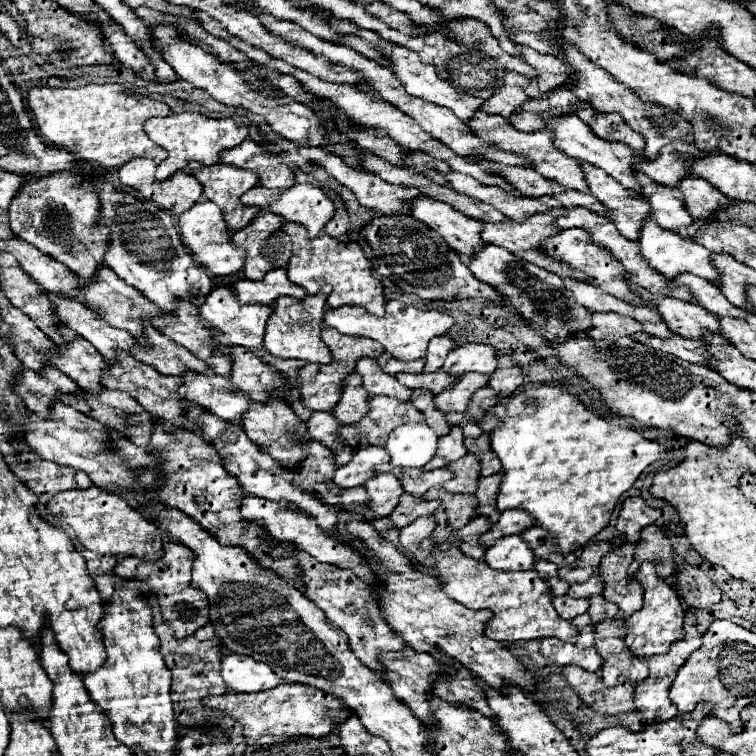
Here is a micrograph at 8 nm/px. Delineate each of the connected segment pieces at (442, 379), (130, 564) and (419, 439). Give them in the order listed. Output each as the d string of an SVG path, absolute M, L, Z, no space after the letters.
M434 372L434 374L398 374L396 376L404 386L410 388L426 388L432 394L442 392L444 388L448 388L448 384L452 384L456 380L456 376L448 376L446 372Z
M127 557L119 561L114 568L114 573L122 578L130 578L137 572L141 560L135 557Z
M404 424L390 432L384 450L396 468L422 468L436 452L438 436L428 424Z

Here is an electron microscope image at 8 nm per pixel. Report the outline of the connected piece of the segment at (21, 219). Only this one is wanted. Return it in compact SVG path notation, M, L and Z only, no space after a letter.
M54 172L46 176L22 176L22 182L20 192L8 208L12 232L54 260L66 264L80 278L90 280L96 264L102 262L104 240L108 238L104 228L92 228L100 202L96 188L92 188L90 176L78 176L76 172Z

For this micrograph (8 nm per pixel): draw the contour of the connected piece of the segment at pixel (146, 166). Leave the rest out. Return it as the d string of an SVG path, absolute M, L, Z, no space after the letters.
M132 158L118 168L118 178L124 186L136 188L140 184L154 182L154 170L156 170L154 160L150 160L150 158Z

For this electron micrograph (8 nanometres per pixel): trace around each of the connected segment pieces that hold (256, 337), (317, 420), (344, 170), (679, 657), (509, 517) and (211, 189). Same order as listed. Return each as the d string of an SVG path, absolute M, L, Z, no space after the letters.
M218 286L206 296L206 300L198 308L198 312L200 312L200 318L206 324L210 324L210 332L212 332L216 342L220 342L220 344L238 344L238 346L244 346L248 350L254 350L262 344L264 330L266 330L266 320L272 314L272 306L266 306L266 304L240 306L236 302L236 298L232 296L232 290L228 286Z
M312 412L312 416L308 418L306 422L306 428L308 428L308 434L312 440L318 440L322 442L324 446L328 446L330 450L334 450L334 458L340 462L338 458L338 452L344 448L344 444L340 444L336 440L336 428L340 424L336 424L336 418L330 414L330 412Z
M296 144L296 150L300 156L304 156L306 160L318 164L320 168L324 168L330 176L334 176L342 186L350 188L356 194L356 200L366 206L372 208L374 212L392 212L392 214L408 214L408 208L404 208L404 200L410 200L412 196L418 196L420 192L416 188L404 188L404 186L396 186L390 184L386 180L382 180L378 174L362 170L362 168L350 168L348 164L344 164L344 160L340 160L340 156L326 152L324 146L310 146L310 144Z
M686 624L686 634L682 640L678 640L676 644L672 644L670 652L664 656L652 656L648 658L648 668L650 674L636 684L634 688L634 706L636 706L636 716L644 720L644 724L656 724L656 722L666 722L670 718L674 718L678 712L676 708L672 708L672 702L668 700L668 688L672 684L672 680L676 678L676 672L680 668L680 664L684 664L684 660L696 650L700 648L700 632L694 624Z
M506 510L506 512L500 514L498 522L492 524L492 528L480 536L480 544L482 546L490 546L496 538L504 538L504 536L510 536L510 534L518 534L518 532L530 528L530 526L532 526L532 518L526 512Z
M234 166L224 168L224 172L212 174L206 182L202 182L204 196L220 206L226 224L234 230L244 228L244 224L248 224L252 216L258 214L258 208L246 208L240 204L240 194L254 188L256 184L258 180L254 172L240 170Z

